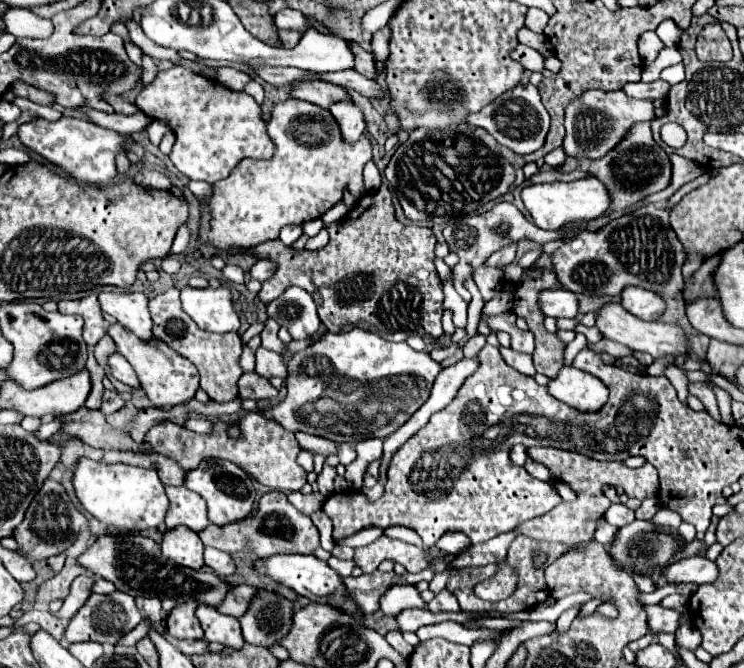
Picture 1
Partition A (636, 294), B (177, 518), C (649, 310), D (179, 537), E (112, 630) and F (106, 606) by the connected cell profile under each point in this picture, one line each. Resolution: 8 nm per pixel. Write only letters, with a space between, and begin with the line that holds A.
A C
B
D
E F

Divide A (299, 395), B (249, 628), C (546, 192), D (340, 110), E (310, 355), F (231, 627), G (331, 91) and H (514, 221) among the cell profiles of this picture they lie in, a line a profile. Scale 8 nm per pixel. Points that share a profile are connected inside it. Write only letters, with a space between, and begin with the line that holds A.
A E
B
C
D
F
G
H

